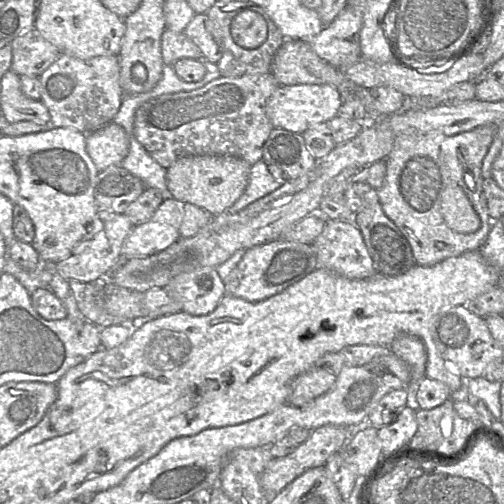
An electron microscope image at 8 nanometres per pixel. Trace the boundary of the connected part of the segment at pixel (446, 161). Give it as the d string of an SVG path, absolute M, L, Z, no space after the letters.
M488 124L455 135L426 132L396 136L385 158L386 175L378 197L384 213L408 240L416 265L432 266L447 258L480 250L485 243L493 221L483 190L482 162L497 127Z

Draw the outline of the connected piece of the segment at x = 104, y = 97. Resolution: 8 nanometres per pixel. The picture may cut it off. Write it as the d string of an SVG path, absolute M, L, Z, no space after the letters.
M61 54L39 77L40 100L50 113L53 128L72 128L89 134L113 121L124 98L119 78L118 55L79 59Z

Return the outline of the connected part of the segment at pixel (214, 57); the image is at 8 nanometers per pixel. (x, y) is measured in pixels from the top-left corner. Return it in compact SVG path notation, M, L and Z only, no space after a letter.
M196 13L183 32L198 46L204 61L217 64L222 56L219 33L206 13Z

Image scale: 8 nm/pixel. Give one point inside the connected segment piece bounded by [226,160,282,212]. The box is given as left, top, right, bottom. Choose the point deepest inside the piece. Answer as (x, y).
(260, 183)

